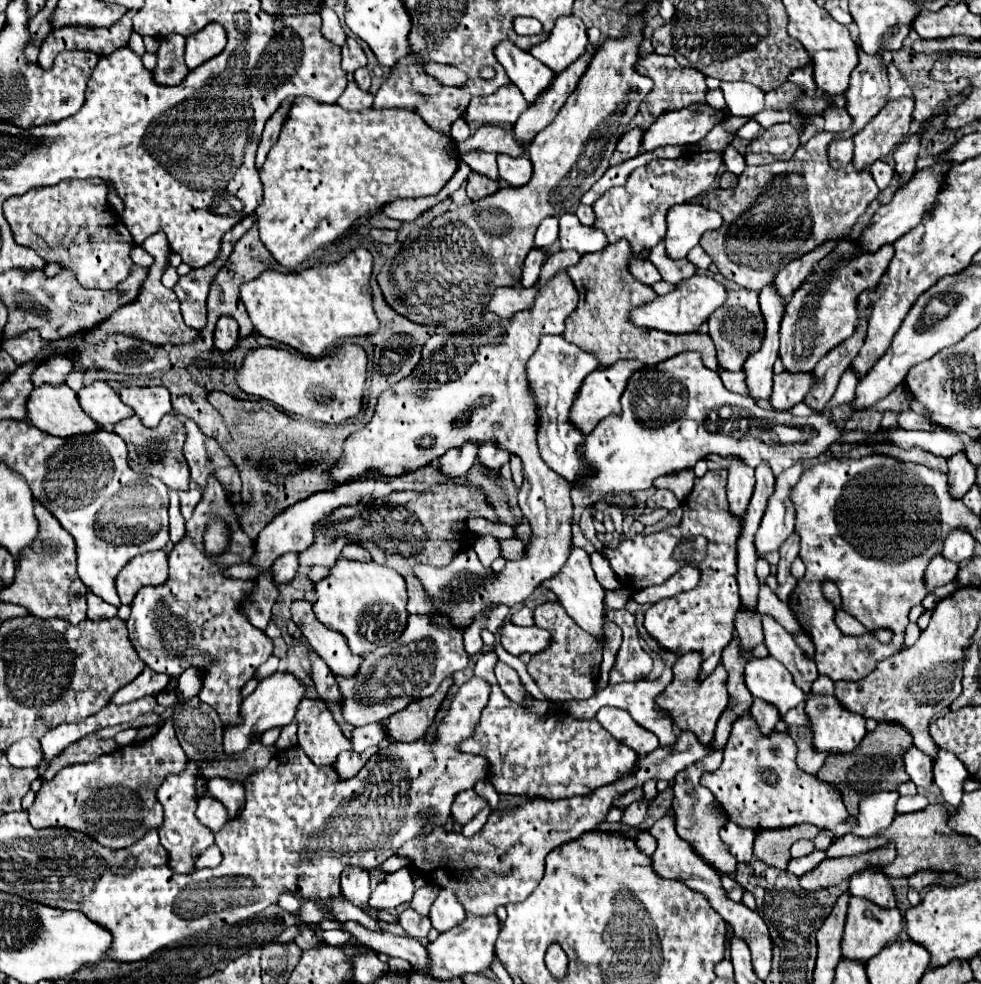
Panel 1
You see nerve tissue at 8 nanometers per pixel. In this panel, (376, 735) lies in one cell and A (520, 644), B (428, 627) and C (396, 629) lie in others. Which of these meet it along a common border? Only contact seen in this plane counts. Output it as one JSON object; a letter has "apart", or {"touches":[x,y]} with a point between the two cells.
{"A":"apart","B":{"touches":[366,724]},"C":"apart"}

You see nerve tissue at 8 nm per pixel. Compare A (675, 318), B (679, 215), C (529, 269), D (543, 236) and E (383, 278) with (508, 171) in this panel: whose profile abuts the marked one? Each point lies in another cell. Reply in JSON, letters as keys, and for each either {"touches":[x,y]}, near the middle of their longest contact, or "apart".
{"A":"apart","B":"apart","C":"apart","D":"apart","E":{"touches":[531,174]}}

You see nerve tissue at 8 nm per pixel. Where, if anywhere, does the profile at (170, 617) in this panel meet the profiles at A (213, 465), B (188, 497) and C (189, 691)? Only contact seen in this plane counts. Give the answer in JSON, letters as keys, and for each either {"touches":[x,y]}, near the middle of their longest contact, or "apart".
{"A":{"touches":[219,482]},"B":{"touches":[195,506]},"C":{"touches":[201,675]}}

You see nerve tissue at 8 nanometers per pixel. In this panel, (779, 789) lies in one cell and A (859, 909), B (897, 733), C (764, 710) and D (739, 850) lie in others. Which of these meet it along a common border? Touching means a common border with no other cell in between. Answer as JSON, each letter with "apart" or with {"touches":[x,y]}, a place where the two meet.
{"A":"apart","B":{"touches":[839,794]},"C":{"touches":[758,726]},"D":{"touches":[742,826]}}

